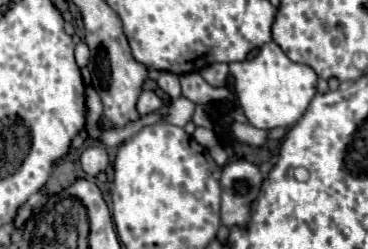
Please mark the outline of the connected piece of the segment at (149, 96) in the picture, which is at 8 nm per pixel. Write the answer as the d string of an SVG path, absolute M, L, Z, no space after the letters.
M143 91L139 97L139 103L137 103L137 111L141 115L149 115L149 113L155 113L159 109L163 109L163 101L153 91Z

